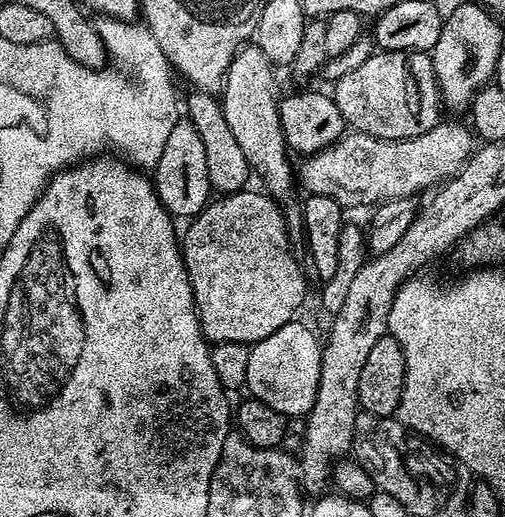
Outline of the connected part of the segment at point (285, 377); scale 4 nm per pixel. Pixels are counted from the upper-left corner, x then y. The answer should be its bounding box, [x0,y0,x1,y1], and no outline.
[244,319,322,419]

